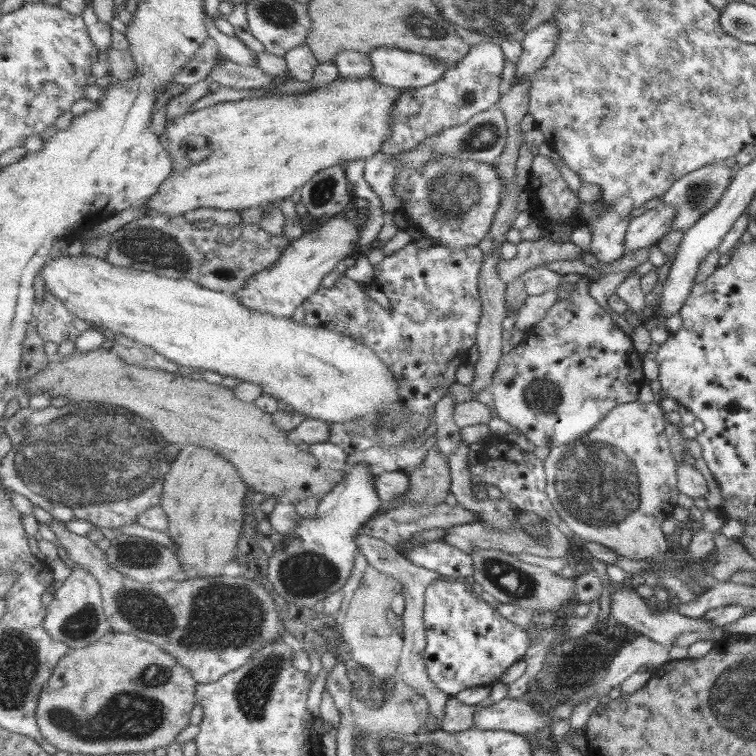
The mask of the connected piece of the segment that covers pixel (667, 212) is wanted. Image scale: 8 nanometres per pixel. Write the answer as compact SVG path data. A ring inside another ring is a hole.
M663 203L633 217L626 235L627 250L639 251L659 243L663 236L673 230L673 217L675 209Z

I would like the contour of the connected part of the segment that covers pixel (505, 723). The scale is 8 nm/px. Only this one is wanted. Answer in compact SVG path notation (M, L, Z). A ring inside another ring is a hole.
M509 699L477 709L473 722L478 730L505 730L519 735L534 736L542 728L549 727L551 718L537 712L525 699Z

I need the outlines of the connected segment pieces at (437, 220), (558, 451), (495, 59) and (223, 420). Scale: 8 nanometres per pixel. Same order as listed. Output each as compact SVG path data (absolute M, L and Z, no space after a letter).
M436 154L421 170L402 166L400 176L396 180L397 198L401 198L403 208L396 213L406 218L409 226L417 228L433 238L437 245L451 248L451 250L465 250L471 246L479 246L485 238L490 236L493 222L497 217L497 210L501 208L504 186L501 173L496 168L496 163L479 162L474 158L463 160L456 156Z
M657 400L623 403L589 434L550 449L544 460L548 497L581 541L604 544L636 560L669 551L661 526L677 506L677 490L665 413Z
M500 43L471 45L468 56L454 70L445 73L440 81L421 88L402 89L400 100L392 112L392 137L385 141L381 151L390 158L400 157L417 148L427 137L438 135L446 128L465 124L470 118L500 102L502 94L499 88L505 59Z
M101 348L89 353L75 352L66 358L50 358L50 363L38 372L35 378L25 382L25 387L29 396L39 391L47 391L52 397L66 397L70 403L112 402L117 406L125 406L135 414L149 418L157 430L165 435L168 443L177 444L181 448L194 444L216 450L236 466L239 476L245 478L251 491L261 492L265 498L277 497L277 502L282 500L295 504L298 500L310 496L322 498L347 476L348 467L344 471L323 467L313 454L299 450L297 445L289 440L288 432L277 426L269 413L263 412L254 403L237 398L234 389L226 388L220 383L210 384L193 376L137 366L121 359L111 349Z

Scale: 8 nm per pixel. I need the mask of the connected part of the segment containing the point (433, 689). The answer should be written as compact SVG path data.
M364 534L356 536L357 546L360 552L366 557L366 560L378 571L385 575L391 576L398 580L404 591L402 592L405 598L405 609L402 614L404 622L404 646L400 655L399 664L395 670L395 676L406 683L409 691L417 692L429 701L431 715L442 720L446 714L446 705L451 696L443 693L431 681L427 665L424 661L424 654L427 648L426 628L424 621L424 608L426 605L426 590L427 587L440 579L440 574L435 571L417 566L407 557L399 552L398 548L391 546L387 541L380 538Z

